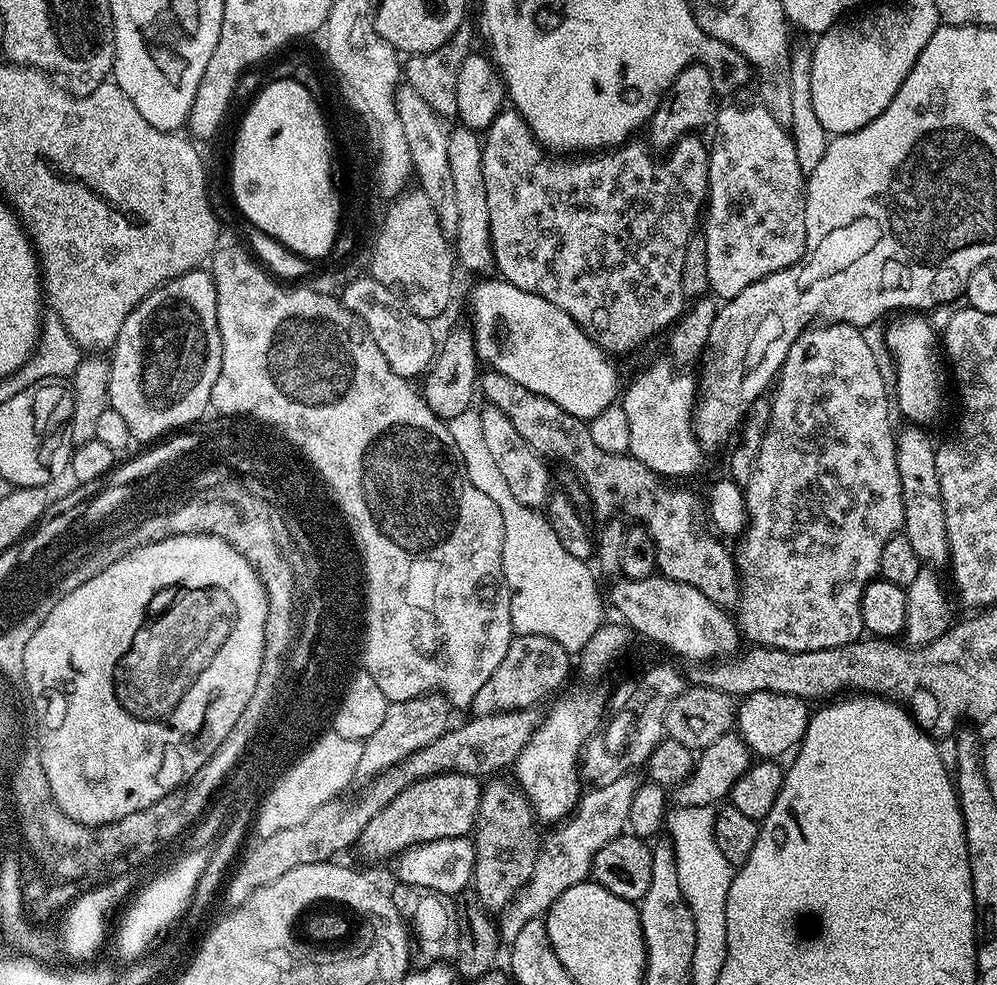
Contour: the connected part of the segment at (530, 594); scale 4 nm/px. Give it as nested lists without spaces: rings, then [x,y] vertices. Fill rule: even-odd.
[[[479,411],[458,414],[458,418],[447,421],[447,426],[450,438],[454,438],[454,446],[458,446],[458,454],[470,482],[474,482],[482,494],[494,498],[498,511],[502,513],[502,570],[508,589],[512,591],[510,618],[513,633],[521,636],[542,634],[546,638],[554,638],[554,642],[569,654],[583,652],[586,642],[600,628],[600,614],[604,608],[606,610],[605,603],[600,602],[597,573],[558,542],[558,534],[551,528],[547,515],[522,506],[522,502],[514,498],[483,438]]]

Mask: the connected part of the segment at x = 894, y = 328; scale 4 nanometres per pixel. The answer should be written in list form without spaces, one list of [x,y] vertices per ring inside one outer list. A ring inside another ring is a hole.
[[[904,314],[901,315],[904,316],[901,318],[901,320],[896,320],[893,322],[891,325],[890,323],[887,325],[887,332],[885,334],[885,340],[888,343],[888,348],[890,352],[892,353],[892,357],[895,360],[896,363],[896,376],[897,376],[897,382],[894,387],[894,404],[896,407],[896,404],[898,407],[900,407],[900,412],[902,415],[905,416],[906,419],[905,421],[911,422],[913,425],[916,426],[928,426],[926,424],[930,423],[931,420],[936,420],[940,416],[940,407],[943,406],[944,404],[944,376],[942,373],[940,373],[940,360],[941,357],[938,355],[938,332],[936,329],[936,332],[934,329],[931,328],[930,325],[927,324],[926,321],[923,320],[922,317],[923,315],[920,314]]]

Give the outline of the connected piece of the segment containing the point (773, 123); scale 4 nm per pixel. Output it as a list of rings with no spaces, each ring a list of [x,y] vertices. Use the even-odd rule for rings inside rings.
[[[763,106],[756,108],[724,108],[715,113],[714,128],[716,124],[716,145],[710,148],[710,163],[708,165],[708,199],[706,211],[702,216],[702,231],[706,238],[706,274],[708,275],[708,287],[713,297],[721,301],[732,300],[746,286],[774,274],[778,270],[786,270],[794,266],[804,256],[808,235],[806,234],[806,214],[804,213],[804,190],[806,187],[806,174],[798,166],[798,154],[794,154],[794,142],[789,129],[778,123],[774,114],[770,114]]]

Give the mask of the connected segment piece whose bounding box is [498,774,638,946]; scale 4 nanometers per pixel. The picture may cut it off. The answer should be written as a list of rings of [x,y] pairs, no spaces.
[[[632,774],[617,776],[607,784],[589,787],[576,804],[576,810],[567,817],[549,836],[543,837],[540,853],[534,862],[534,874],[526,882],[526,886],[511,904],[499,913],[498,933],[505,945],[511,946],[514,938],[526,926],[526,922],[543,917],[554,901],[562,898],[570,886],[585,883],[592,875],[594,854],[606,846],[615,836],[621,835],[628,828],[630,804],[638,787],[638,780]]]

